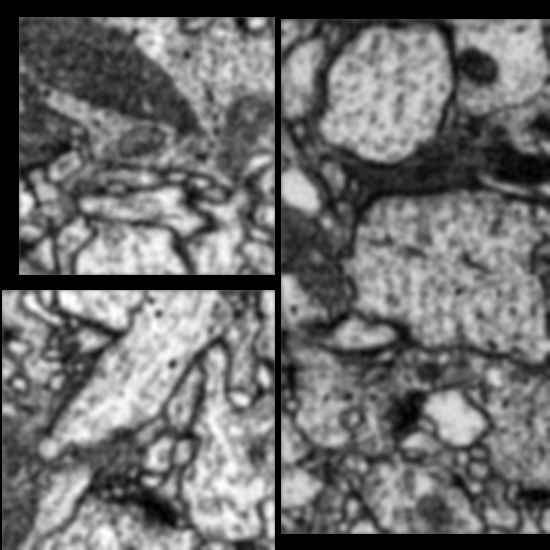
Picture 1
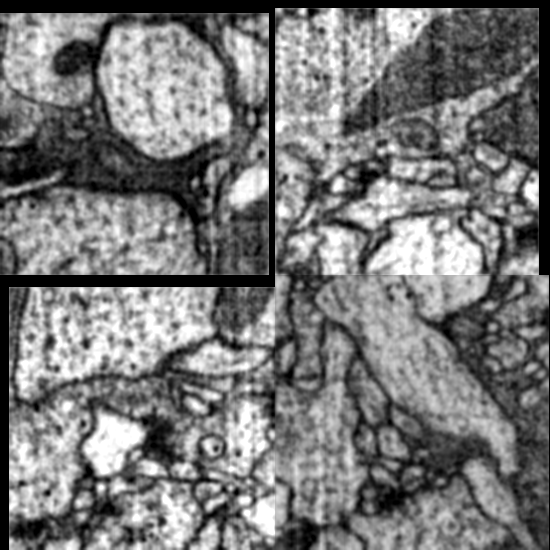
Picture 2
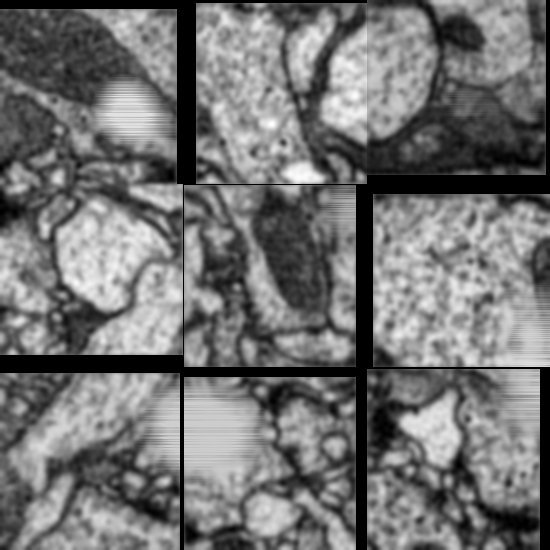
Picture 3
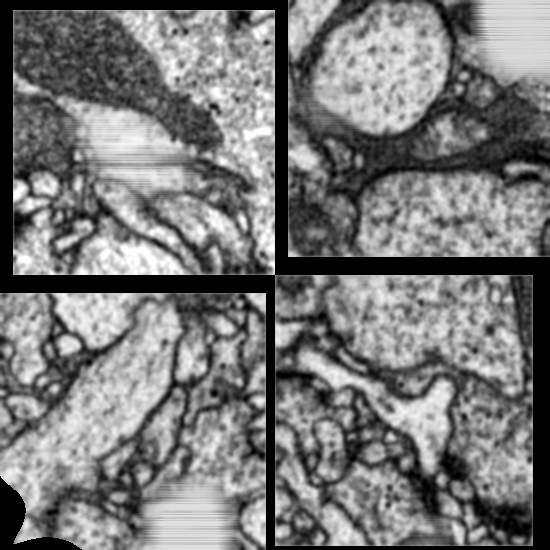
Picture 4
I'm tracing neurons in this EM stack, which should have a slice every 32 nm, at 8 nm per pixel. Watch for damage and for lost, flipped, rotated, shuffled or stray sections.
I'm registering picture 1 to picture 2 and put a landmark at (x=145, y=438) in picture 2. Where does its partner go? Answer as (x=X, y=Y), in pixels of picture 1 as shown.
(x=418, y=411)

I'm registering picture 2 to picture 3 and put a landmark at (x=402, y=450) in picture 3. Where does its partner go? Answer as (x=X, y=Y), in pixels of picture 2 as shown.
(x=146, y=460)

